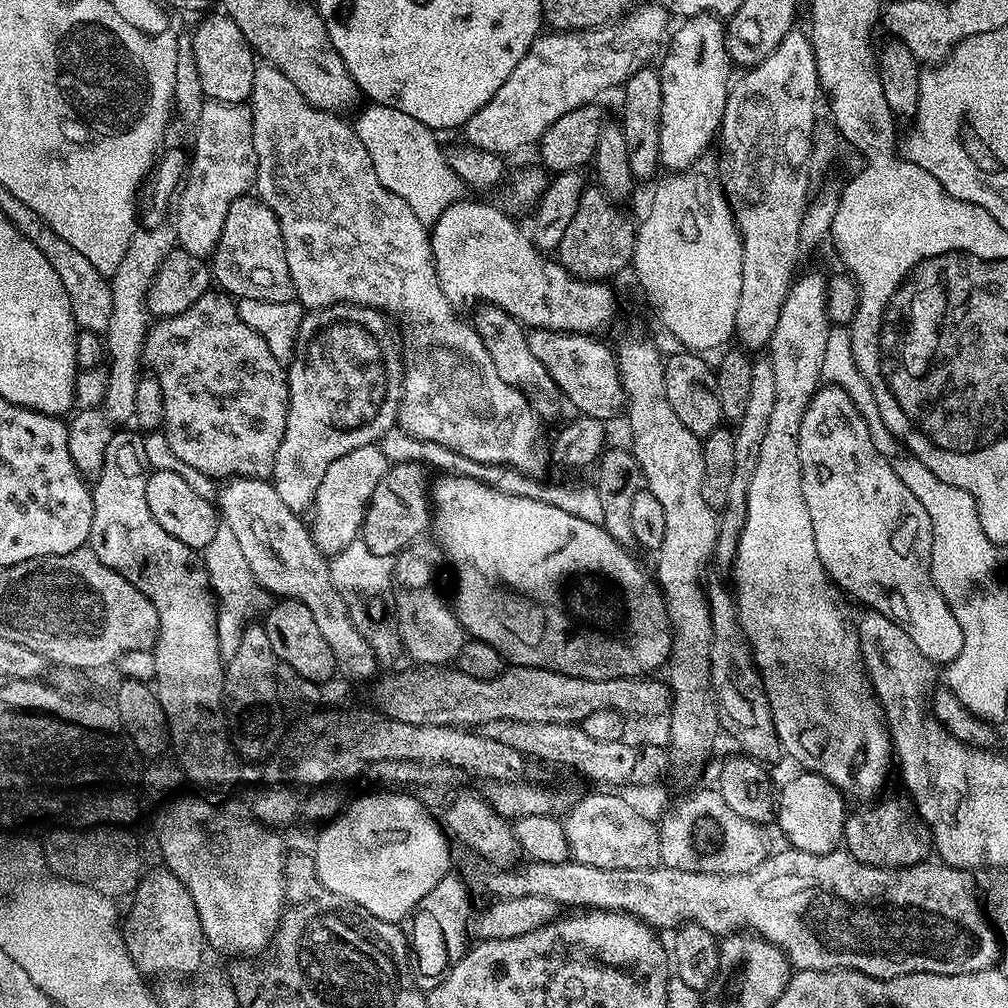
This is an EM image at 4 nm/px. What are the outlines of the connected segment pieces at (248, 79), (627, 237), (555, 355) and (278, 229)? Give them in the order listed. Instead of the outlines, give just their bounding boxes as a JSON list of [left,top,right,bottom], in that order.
[[191,10,258,104],[558,186,637,282],[528,328,625,422],[210,195,295,302]]

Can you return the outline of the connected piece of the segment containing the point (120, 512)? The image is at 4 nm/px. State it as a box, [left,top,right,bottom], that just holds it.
[90,431,242,788]

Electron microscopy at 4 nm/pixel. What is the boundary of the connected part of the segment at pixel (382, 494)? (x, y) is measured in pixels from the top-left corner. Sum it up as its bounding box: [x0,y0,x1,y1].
[362,460,431,557]

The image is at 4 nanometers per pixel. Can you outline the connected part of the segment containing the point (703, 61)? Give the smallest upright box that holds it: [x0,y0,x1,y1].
[658,14,734,174]

